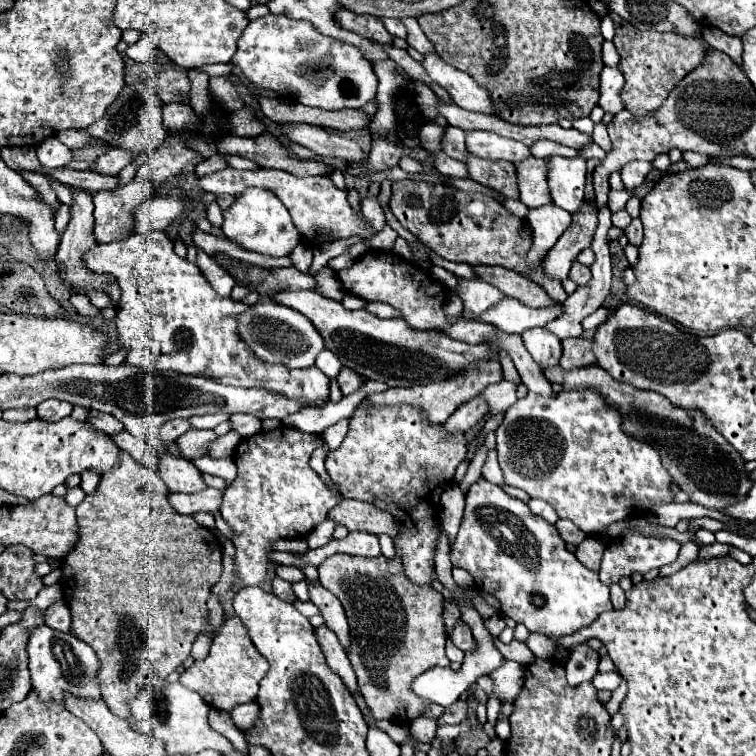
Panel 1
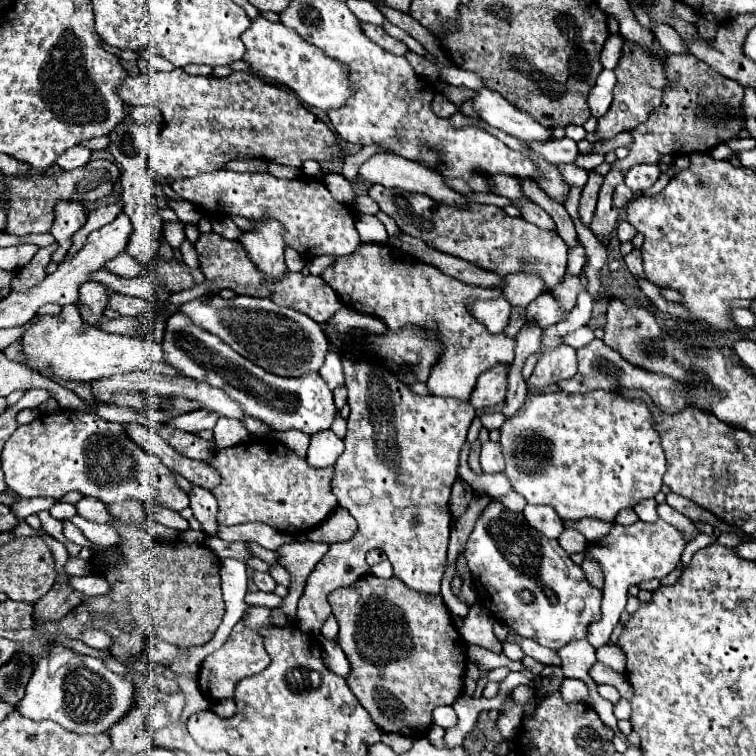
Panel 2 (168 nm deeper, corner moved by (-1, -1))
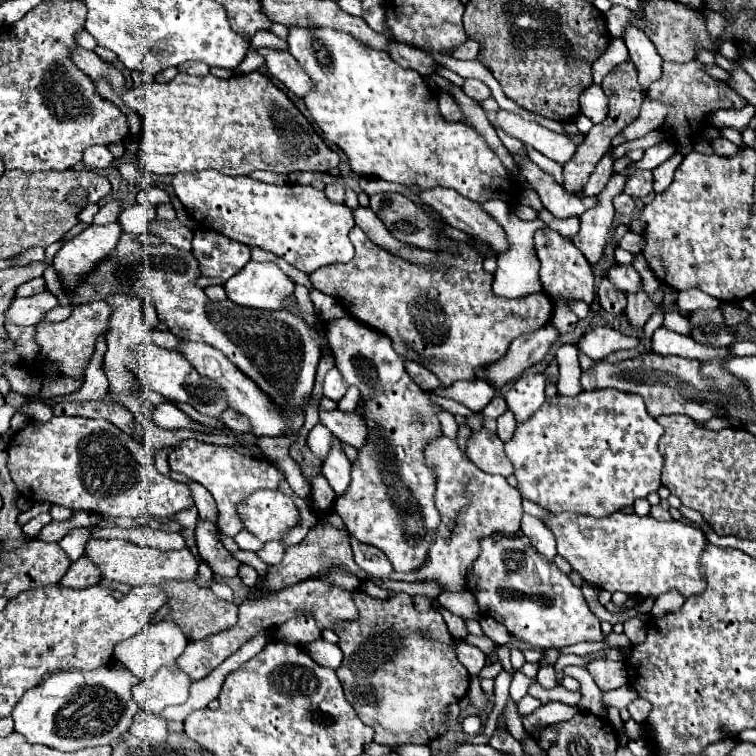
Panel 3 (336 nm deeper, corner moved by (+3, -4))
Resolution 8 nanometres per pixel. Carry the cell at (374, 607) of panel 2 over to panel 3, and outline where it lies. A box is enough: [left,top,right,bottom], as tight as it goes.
[336,591,468,747]

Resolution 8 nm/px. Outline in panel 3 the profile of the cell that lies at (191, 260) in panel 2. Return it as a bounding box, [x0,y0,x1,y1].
[148,219,192,251]

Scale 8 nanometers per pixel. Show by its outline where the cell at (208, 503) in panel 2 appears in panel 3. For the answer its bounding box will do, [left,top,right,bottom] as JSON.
[196,521,240,579]

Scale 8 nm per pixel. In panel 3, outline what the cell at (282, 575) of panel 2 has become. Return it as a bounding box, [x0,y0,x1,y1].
[234,549,268,577]

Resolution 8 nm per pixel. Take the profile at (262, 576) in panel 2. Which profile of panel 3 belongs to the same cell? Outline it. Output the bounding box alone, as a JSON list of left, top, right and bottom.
[238,565,260,587]

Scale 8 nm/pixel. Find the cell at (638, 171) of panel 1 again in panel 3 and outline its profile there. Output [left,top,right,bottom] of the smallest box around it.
[624,171,652,197]

